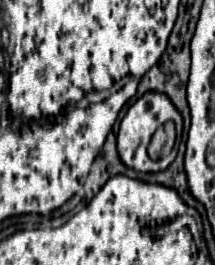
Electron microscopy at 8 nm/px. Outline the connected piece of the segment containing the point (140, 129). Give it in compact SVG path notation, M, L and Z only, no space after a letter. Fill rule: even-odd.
M146 92L142 98L138 98L126 112L126 116L120 122L118 132L118 154L122 162L128 168L140 170L140 172L158 172L166 170L170 162L176 158L174 148L178 148L178 134L182 132L182 116L172 104L172 100L162 92ZM168 120L174 122L174 130L168 130ZM170 154L170 156L168 156ZM166 156L166 158L164 158Z

